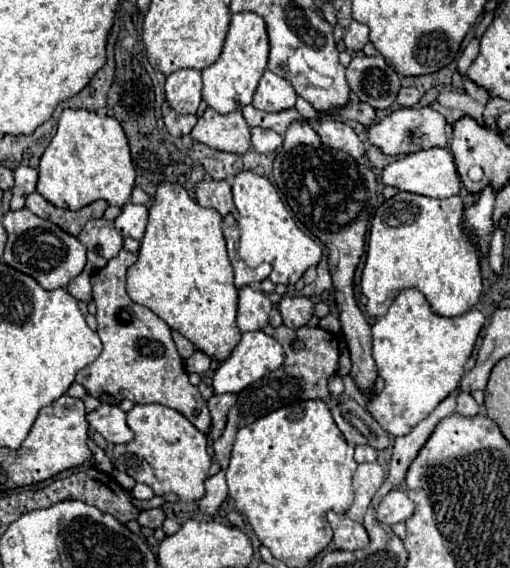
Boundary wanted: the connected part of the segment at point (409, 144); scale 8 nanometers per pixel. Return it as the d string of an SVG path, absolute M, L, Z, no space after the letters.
M431 106L425 108L399 108L391 114L387 114L381 122L373 124L367 130L367 142L377 146L381 152L389 154L389 156L401 156L401 154L413 154L417 150L425 150L425 148L445 148L447 146L447 136L445 136L445 118L433 110Z

